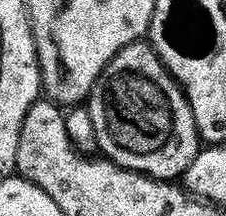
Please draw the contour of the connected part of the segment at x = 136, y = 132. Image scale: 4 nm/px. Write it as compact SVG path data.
M136 41L124 45L95 79L85 106L93 117L93 133L97 133L99 151L130 171L140 171L152 175L154 179L175 181L201 149L199 130L193 121L189 101L179 88L179 82L165 69L161 57L150 42Z

